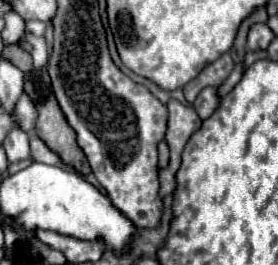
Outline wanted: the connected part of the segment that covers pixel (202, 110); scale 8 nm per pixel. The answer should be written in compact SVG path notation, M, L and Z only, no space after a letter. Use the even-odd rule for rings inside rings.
M208 86L208 88L204 88L204 90L198 94L196 102L194 102L194 108L196 108L196 112L198 112L198 116L200 116L202 120L210 118L210 116L216 112L218 106L220 106L218 86Z

